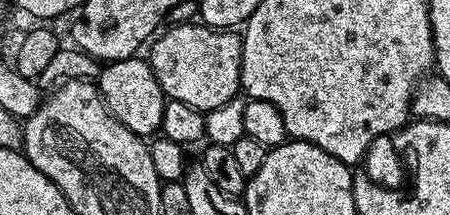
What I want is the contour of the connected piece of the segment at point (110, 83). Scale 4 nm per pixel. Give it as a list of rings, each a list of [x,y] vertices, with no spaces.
[[[135,56],[105,63],[101,69],[98,78],[96,77],[96,85],[104,104],[110,109],[110,115],[143,140],[157,135],[162,128],[168,99],[160,88],[149,61],[145,57]]]

